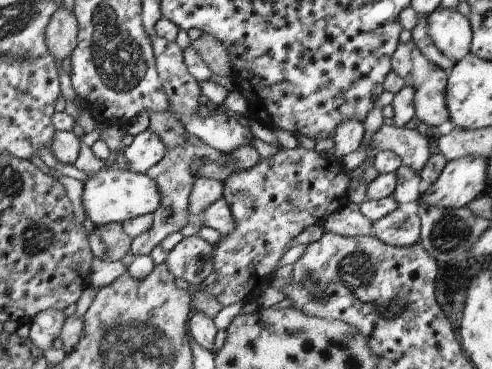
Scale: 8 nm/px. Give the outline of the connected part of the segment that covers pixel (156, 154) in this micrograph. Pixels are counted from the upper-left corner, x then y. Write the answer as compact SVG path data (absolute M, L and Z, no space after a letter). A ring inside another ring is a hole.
M145 129L134 137L123 155L135 173L145 173L151 166L158 164L167 153L167 148L156 133Z

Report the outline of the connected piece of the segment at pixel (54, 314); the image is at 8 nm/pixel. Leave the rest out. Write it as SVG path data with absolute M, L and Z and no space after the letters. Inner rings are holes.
M48 309L40 311L33 320L29 322L29 337L39 349L48 350L52 347L52 342L60 336L63 324L67 319L63 310Z

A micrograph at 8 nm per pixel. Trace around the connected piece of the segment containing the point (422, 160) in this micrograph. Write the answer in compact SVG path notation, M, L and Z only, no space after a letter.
M383 124L374 132L367 150L395 152L404 165L421 172L431 157L428 139L416 129Z

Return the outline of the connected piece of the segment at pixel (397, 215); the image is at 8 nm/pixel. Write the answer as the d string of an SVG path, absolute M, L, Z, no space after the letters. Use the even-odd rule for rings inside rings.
M417 201L399 204L394 212L373 222L372 236L395 247L413 245L421 239L421 220L418 209Z

